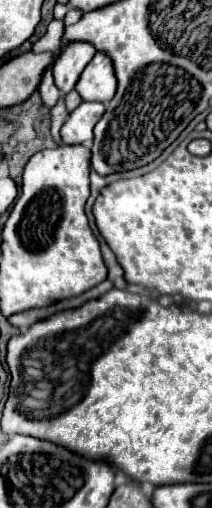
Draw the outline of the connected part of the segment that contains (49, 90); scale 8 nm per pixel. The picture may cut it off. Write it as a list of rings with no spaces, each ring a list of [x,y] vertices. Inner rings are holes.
[[[49,65],[49,69],[45,69],[45,73],[41,75],[41,83],[39,83],[39,93],[41,93],[41,99],[43,99],[43,103],[47,101],[47,99],[55,99],[55,103],[57,103],[57,99],[61,97],[61,91],[57,89],[57,85],[55,85],[55,81],[53,81],[53,65]]]

